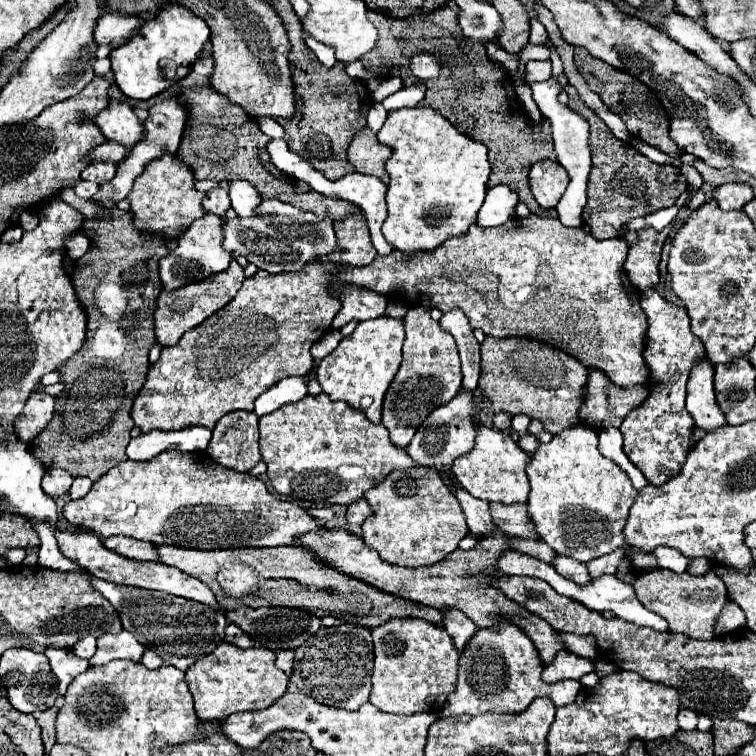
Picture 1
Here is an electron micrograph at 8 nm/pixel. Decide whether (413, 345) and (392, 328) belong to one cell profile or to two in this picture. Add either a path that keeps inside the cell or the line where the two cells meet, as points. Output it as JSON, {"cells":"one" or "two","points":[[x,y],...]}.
{"cells":"two","points":[[382,419],[384,396],[402,363],[403,343],[405,340],[403,319]]}

